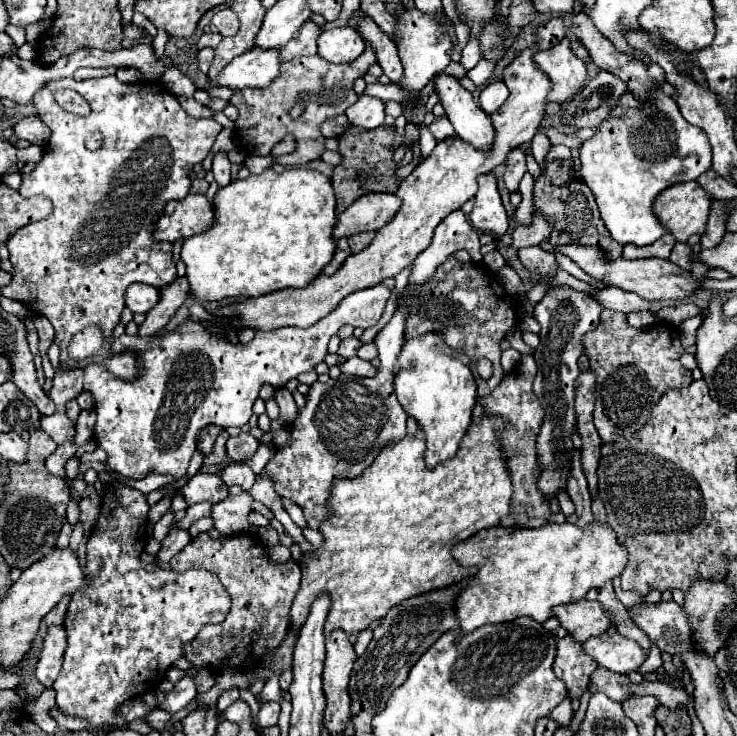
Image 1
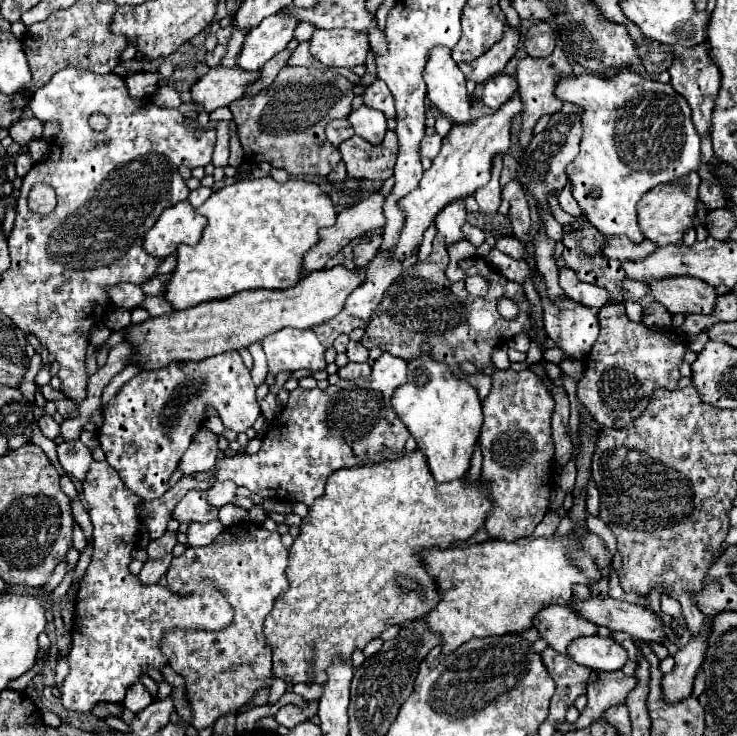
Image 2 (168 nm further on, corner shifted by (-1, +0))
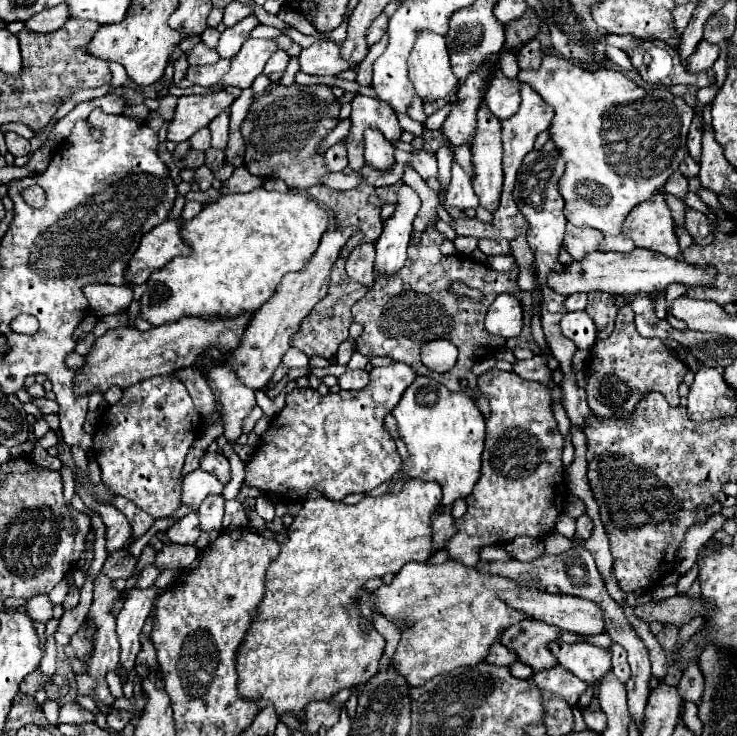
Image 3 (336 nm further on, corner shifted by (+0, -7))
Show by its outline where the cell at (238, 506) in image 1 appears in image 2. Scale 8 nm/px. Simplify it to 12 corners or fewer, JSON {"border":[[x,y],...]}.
{"border":[[189,524],[185,546],[207,546],[223,524]]}

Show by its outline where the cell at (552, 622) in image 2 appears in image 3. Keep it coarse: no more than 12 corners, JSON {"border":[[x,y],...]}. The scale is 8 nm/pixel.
{"border":[[524,619],[502,633],[502,645],[534,671],[554,667],[550,643],[562,629]]}

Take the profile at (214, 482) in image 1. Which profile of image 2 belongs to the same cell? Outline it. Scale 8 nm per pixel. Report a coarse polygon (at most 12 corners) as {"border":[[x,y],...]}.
{"border":[[191,490],[173,510],[179,524],[217,520],[207,492]]}

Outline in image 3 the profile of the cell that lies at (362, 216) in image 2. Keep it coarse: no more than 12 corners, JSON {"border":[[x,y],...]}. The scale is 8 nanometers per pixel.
{"border":[[358,227],[326,231],[282,277],[230,359],[262,389],[290,337],[326,297],[330,269]]}

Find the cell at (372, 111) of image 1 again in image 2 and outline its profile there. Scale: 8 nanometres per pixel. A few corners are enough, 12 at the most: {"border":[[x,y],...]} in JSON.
{"border":[[361,106],[349,114],[355,134],[373,146],[383,142],[383,112]]}

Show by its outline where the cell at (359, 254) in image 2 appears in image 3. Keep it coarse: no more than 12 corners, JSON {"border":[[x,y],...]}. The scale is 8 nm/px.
{"border":[[362,243],[350,253],[346,273],[370,287],[375,245]]}

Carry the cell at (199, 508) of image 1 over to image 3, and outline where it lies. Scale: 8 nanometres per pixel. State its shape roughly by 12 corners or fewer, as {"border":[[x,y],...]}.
{"border":[[154,563],[142,569],[138,587],[150,587],[162,571]]}

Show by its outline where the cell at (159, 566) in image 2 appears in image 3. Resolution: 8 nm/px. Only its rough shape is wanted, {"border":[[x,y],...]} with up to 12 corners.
{"border":[[134,587],[116,617],[122,675],[134,667],[140,629],[160,589]]}

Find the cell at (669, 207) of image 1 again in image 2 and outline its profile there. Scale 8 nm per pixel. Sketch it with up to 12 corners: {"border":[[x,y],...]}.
{"border":[[699,174],[659,184],[637,204],[639,230],[679,244],[697,216]]}

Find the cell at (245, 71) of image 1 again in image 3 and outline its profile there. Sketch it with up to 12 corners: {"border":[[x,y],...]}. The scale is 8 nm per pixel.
{"border":[[226,91],[180,97],[168,139],[182,143],[230,107]]}

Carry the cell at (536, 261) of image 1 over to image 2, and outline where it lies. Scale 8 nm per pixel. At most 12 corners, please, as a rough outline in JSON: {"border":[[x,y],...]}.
{"border":[[499,238],[495,248],[511,258],[523,258],[523,244],[517,238]]}

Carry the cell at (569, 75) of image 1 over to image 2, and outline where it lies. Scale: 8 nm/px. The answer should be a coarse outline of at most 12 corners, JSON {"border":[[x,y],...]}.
{"border":[[561,48],[517,64],[523,102],[519,148],[537,120],[563,106],[553,90],[571,74]]}

